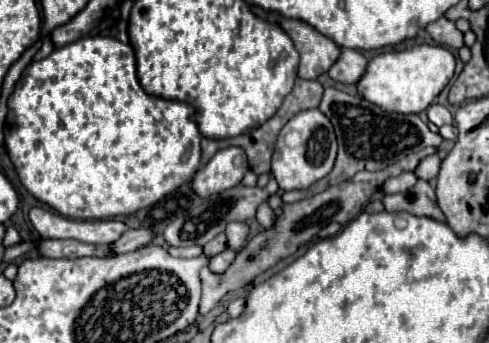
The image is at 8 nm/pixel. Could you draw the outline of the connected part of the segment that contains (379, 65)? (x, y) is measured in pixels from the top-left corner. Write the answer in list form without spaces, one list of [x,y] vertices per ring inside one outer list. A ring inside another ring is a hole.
[[[413,46],[407,50],[393,50],[387,54],[375,56],[367,72],[363,74],[357,90],[363,92],[363,98],[381,106],[383,110],[397,114],[419,114],[427,110],[441,90],[449,84],[455,74],[455,56],[443,46]]]

